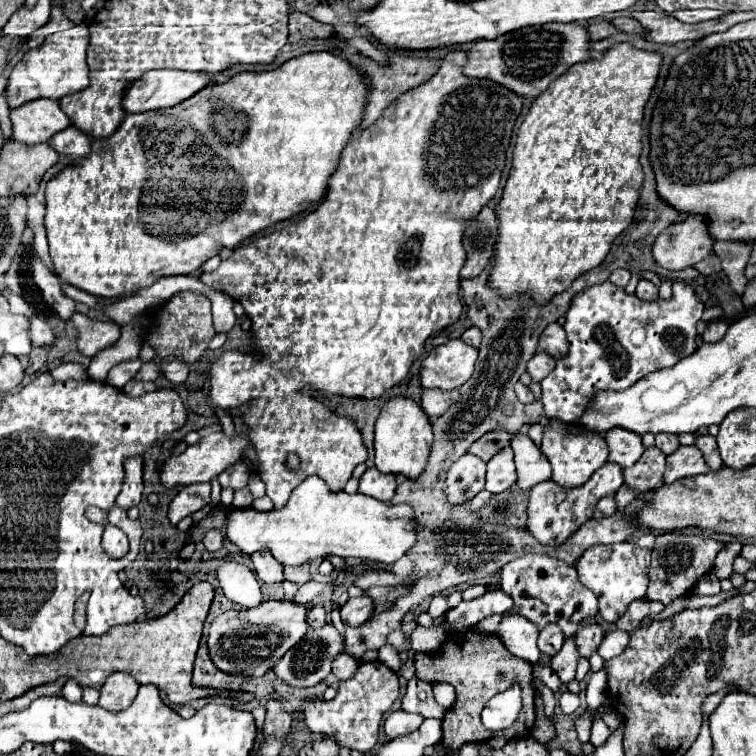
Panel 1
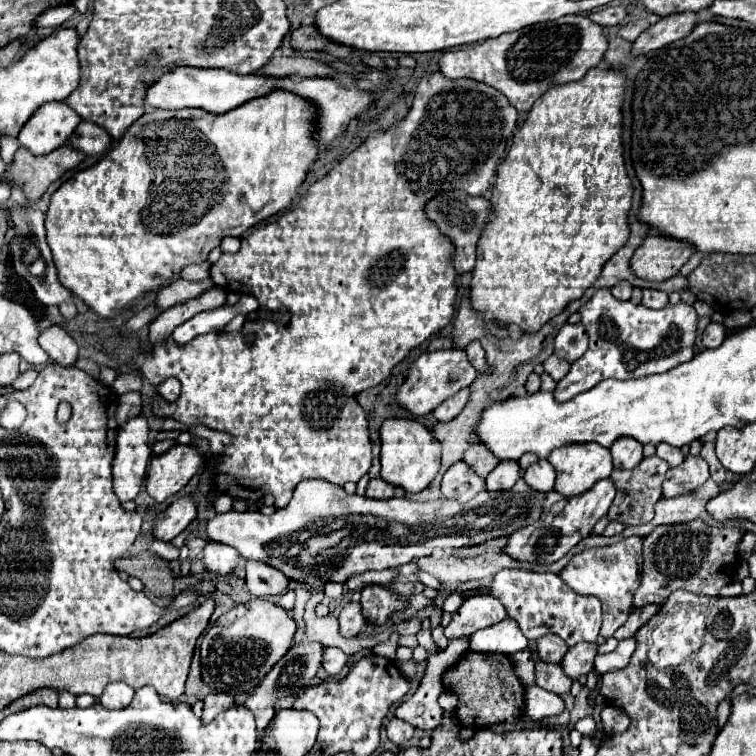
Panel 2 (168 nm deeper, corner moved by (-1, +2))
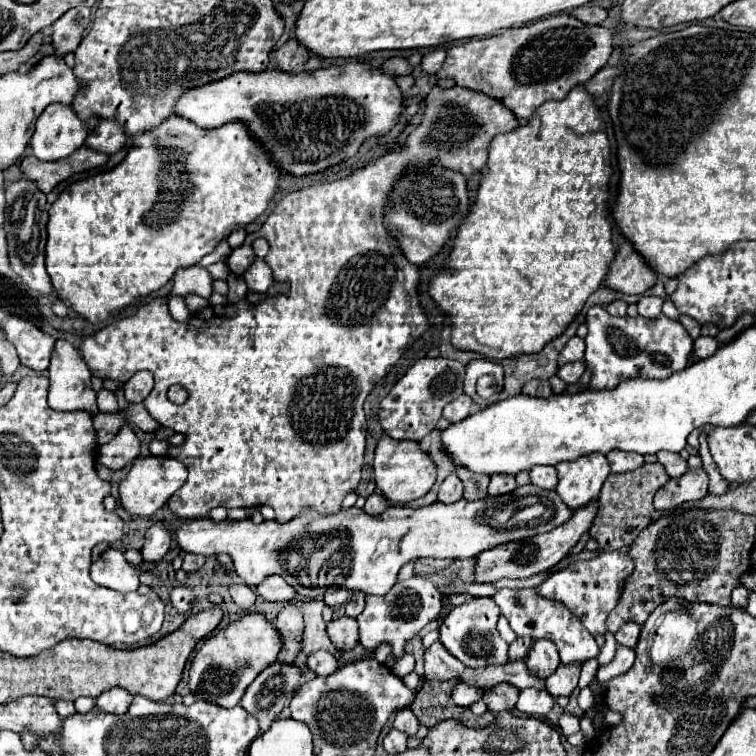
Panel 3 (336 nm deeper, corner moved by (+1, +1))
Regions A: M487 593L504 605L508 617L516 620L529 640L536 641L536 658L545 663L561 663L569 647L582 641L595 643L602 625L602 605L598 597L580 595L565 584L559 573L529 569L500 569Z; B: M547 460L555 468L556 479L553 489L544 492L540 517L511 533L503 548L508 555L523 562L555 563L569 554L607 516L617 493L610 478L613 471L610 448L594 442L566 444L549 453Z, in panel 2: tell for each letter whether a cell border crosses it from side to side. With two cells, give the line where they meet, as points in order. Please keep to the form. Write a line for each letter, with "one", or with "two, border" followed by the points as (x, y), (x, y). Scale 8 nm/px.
A: two, border (536, 641), (546, 633), (553, 633), (569, 646)
B: two, border (609, 477), (600, 478), (590, 488), (573, 496), (566, 496), (553, 489)

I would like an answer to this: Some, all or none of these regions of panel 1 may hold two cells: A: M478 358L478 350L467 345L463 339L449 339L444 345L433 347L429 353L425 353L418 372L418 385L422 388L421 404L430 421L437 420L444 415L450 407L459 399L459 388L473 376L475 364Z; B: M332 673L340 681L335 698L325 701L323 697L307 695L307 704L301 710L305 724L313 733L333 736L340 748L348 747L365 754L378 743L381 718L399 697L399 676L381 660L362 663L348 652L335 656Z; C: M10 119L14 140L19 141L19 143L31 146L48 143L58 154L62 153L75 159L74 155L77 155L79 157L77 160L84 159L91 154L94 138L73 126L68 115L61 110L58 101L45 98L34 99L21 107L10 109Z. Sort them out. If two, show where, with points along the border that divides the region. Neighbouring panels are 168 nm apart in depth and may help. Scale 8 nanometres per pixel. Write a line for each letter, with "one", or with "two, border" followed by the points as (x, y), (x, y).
A: two, border (422, 390), (431, 388), (443, 391), (452, 388), (457, 390)
B: two, border (360, 662), (354, 673), (340, 682)
C: two, border (71, 124), (56, 133), (48, 142)

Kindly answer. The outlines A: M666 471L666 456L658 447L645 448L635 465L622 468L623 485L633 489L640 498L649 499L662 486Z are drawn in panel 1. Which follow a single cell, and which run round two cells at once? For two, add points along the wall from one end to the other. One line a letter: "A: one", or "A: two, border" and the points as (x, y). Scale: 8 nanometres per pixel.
A: one

